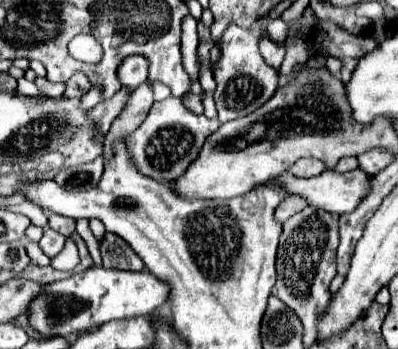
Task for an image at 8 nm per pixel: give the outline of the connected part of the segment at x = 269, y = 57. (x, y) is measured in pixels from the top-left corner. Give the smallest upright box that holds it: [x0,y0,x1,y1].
[259,38,285,70]

